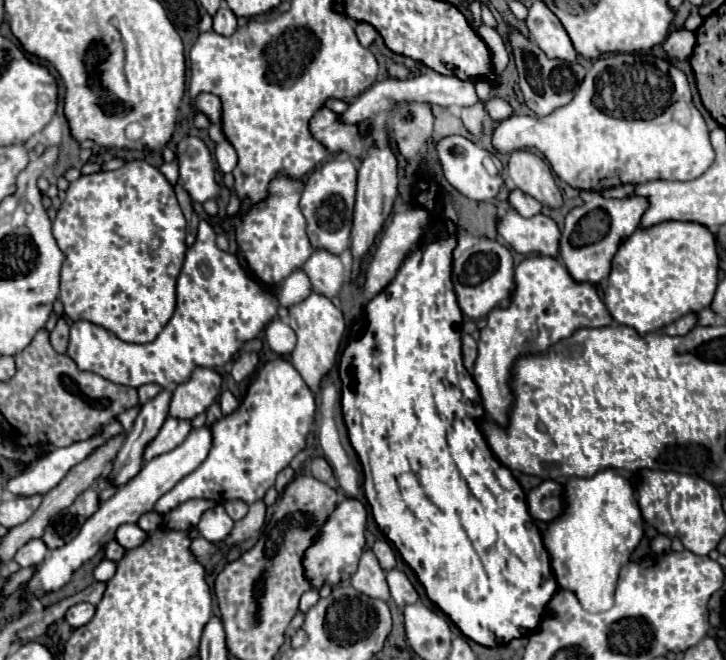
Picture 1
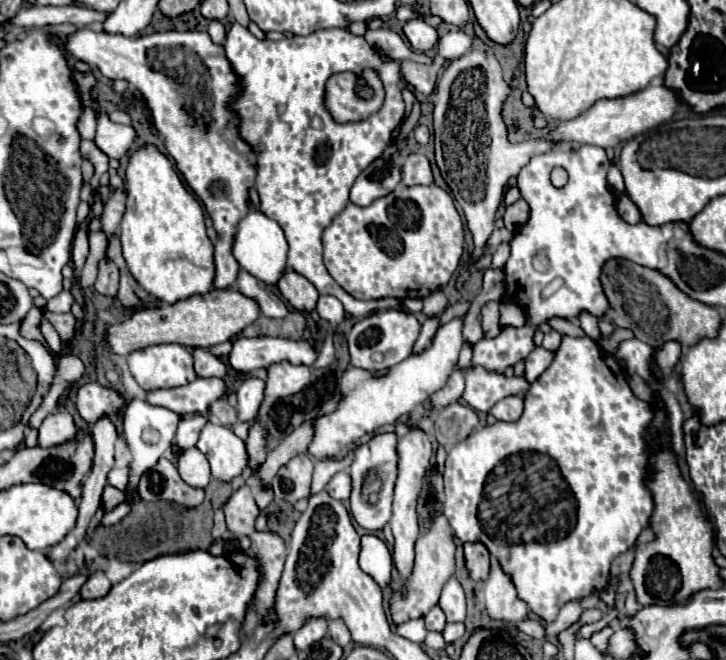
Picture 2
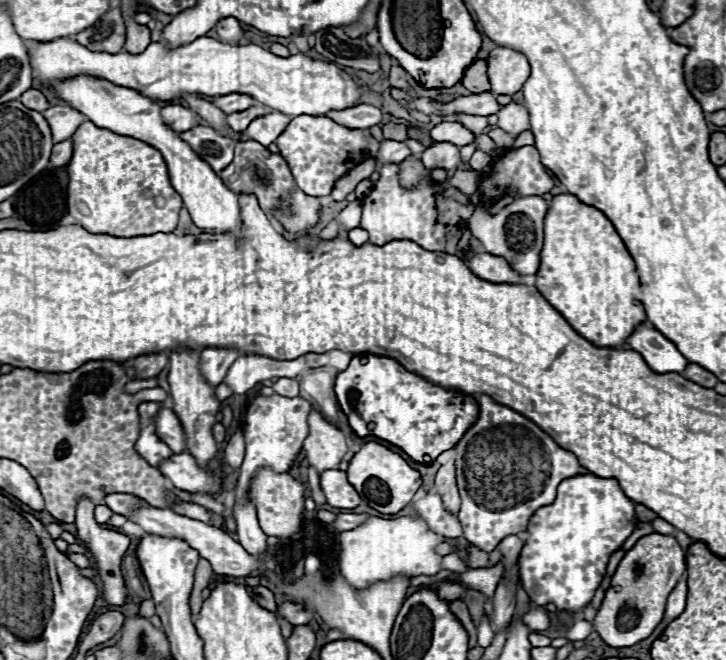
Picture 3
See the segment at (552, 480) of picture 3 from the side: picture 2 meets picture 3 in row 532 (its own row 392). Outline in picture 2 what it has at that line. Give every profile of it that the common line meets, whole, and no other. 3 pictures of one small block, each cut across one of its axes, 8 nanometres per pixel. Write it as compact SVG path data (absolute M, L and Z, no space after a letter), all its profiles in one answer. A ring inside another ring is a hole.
M480 366L468 368L464 376L466 376L466 390L462 394L462 400L476 412L490 412L490 408L498 400L510 394L520 394L528 388L528 382L524 378L506 378L504 374L488 372Z

